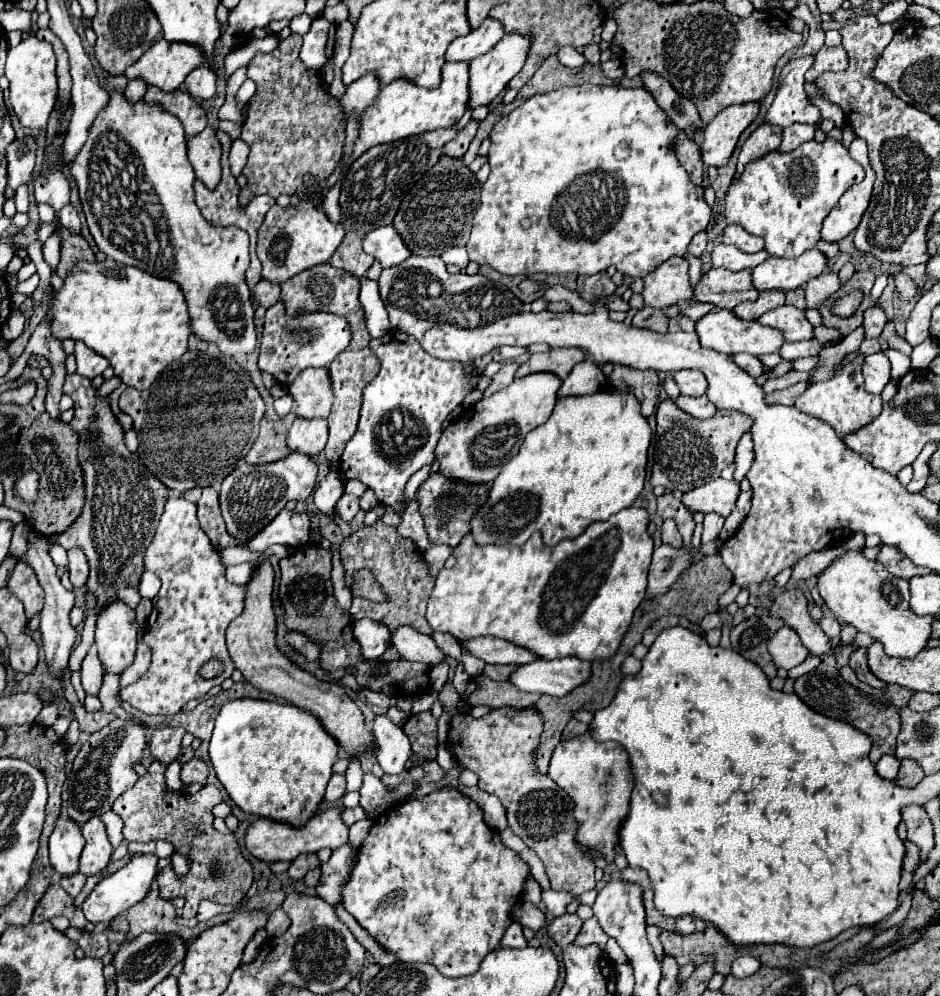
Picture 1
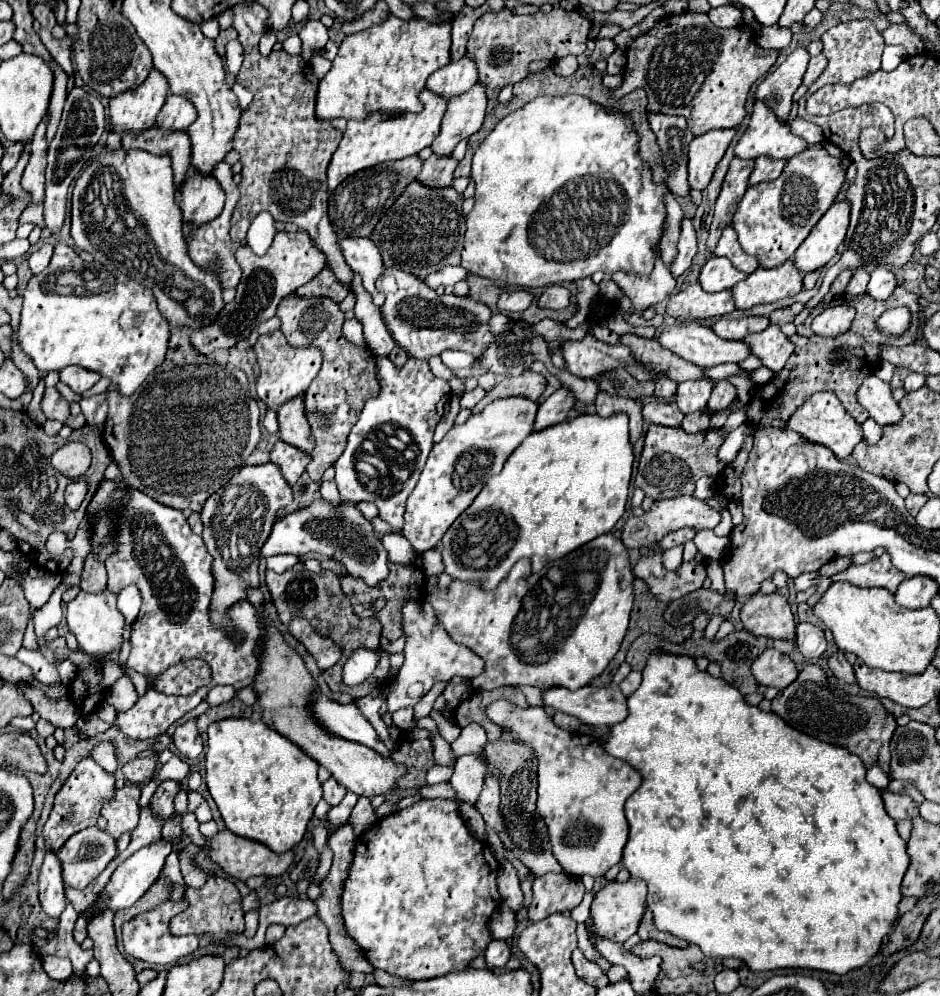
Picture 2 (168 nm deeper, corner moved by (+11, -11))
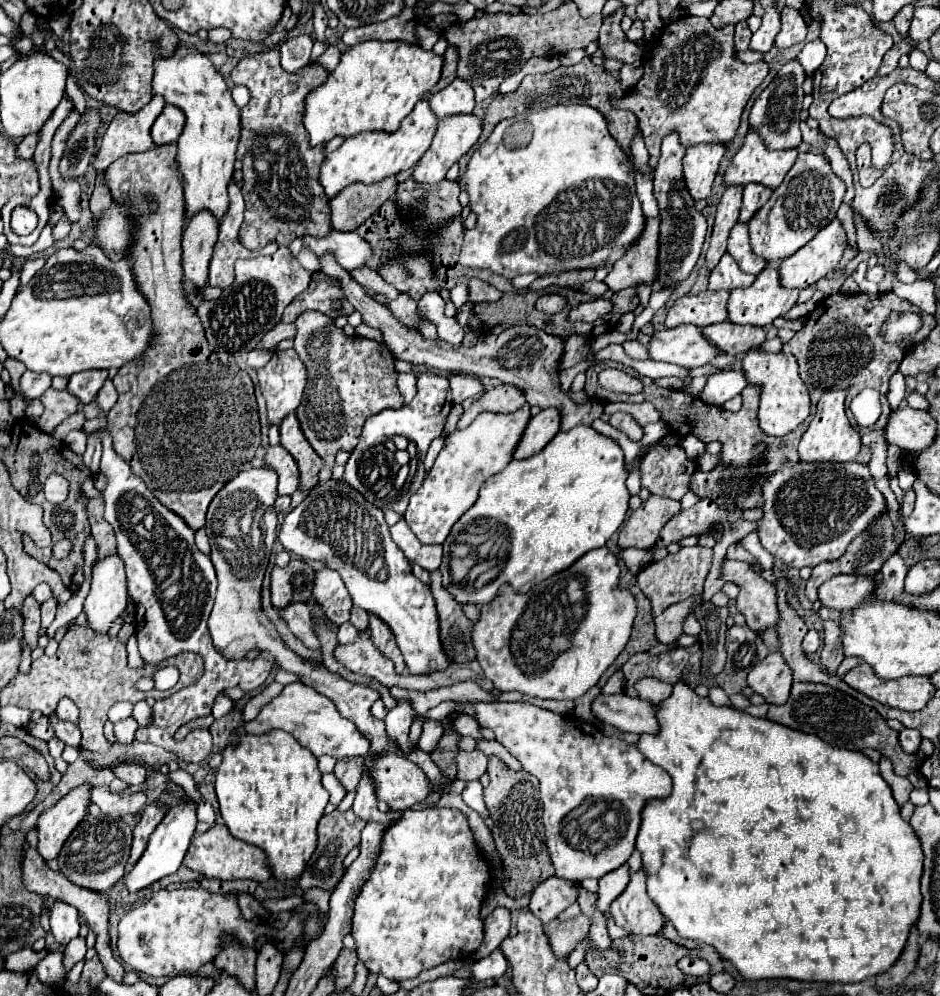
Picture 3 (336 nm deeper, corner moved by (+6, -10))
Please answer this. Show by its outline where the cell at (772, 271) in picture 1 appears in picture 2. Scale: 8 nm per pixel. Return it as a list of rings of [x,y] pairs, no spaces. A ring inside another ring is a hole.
[[[792,261],[774,269],[758,267],[744,281],[732,287],[736,309],[750,309],[758,303],[774,303],[802,291],[802,275]]]

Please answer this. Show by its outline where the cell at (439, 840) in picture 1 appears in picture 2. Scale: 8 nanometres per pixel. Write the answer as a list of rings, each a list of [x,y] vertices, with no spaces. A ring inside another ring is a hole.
[[[420,799],[418,803],[386,815],[358,837],[354,861],[344,883],[342,919],[348,935],[360,945],[366,959],[402,979],[432,979],[466,969],[474,957],[484,955],[492,941],[488,921],[500,905],[496,885],[500,863],[488,843],[476,839],[450,799]]]

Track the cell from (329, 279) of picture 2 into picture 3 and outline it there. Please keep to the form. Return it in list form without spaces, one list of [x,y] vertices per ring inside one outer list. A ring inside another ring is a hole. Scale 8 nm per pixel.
[[[317,272],[311,276],[311,284],[309,288],[299,294],[287,308],[285,308],[285,314],[283,314],[283,322],[295,322],[295,318],[307,310],[317,310],[321,314],[327,314],[327,316],[337,316],[337,314],[353,314],[355,308],[347,302],[347,298],[343,296],[343,290],[339,286],[339,282],[323,272]],[[333,300],[341,300],[343,302],[343,310],[341,312],[335,312],[331,310],[331,302]]]

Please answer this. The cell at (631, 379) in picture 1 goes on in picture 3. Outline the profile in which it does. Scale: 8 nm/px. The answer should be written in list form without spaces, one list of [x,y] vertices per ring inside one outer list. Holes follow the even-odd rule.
[[[613,414],[611,420],[609,420],[609,424],[611,424],[613,428],[621,430],[623,434],[627,434],[627,436],[629,436],[631,440],[635,440],[635,442],[639,442],[641,436],[643,436],[643,428],[639,428],[637,422],[633,422],[633,420],[629,418],[629,414]]]

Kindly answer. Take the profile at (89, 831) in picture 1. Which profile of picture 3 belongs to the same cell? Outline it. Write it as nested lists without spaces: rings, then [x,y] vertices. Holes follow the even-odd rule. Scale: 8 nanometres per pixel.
[[[87,814],[79,822],[79,826],[71,832],[71,836],[65,840],[65,844],[57,856],[59,870],[75,886],[105,894],[125,874],[131,840],[133,840],[133,830],[123,818],[105,816],[105,814],[101,814],[101,816]]]

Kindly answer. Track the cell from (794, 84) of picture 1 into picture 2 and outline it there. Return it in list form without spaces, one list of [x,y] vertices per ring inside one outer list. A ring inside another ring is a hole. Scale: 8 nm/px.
[[[756,101],[750,125],[740,137],[734,153],[742,159],[756,159],[760,155],[790,159],[804,149],[808,149],[806,139],[794,135],[790,125],[784,123],[764,101]]]

